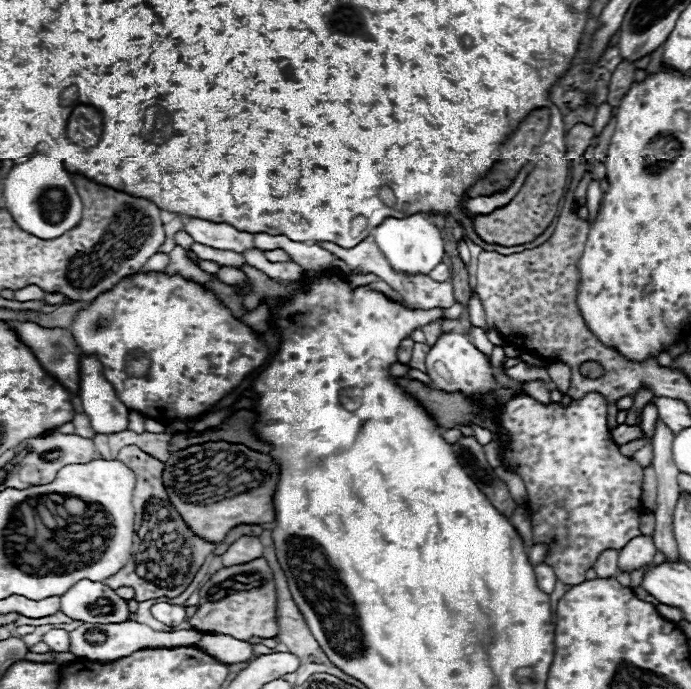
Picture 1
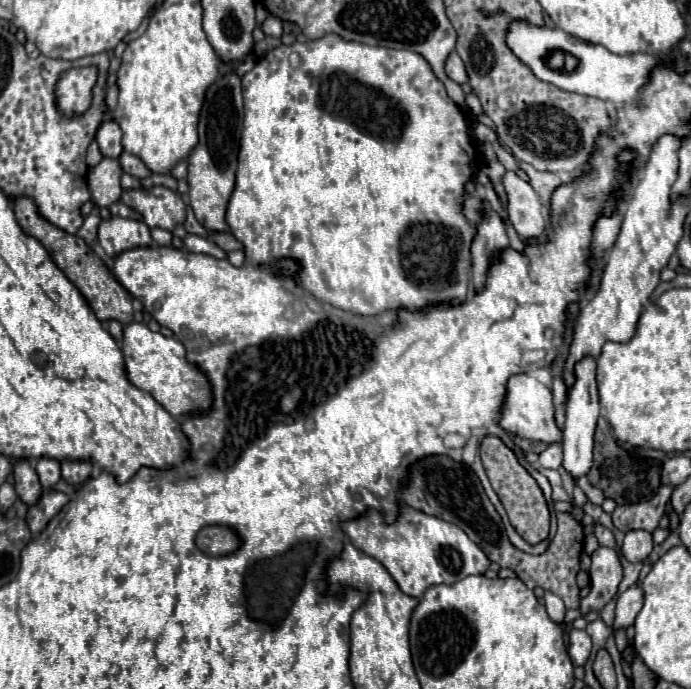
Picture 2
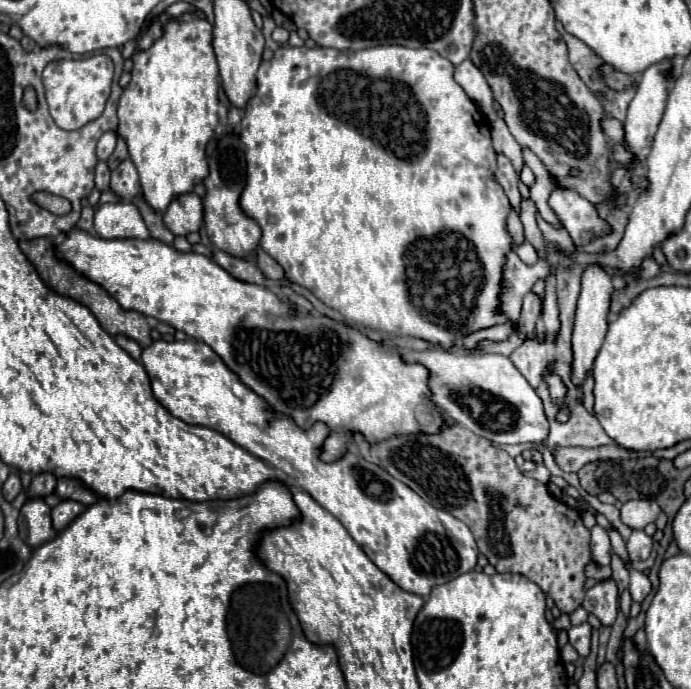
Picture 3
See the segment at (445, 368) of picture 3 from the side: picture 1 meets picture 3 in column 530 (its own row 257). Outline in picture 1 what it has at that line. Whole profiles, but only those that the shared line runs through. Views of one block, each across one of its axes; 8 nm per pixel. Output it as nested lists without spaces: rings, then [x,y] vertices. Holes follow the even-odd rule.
[[[412,214],[408,218],[386,218],[380,226],[373,228],[372,235],[376,238],[378,248],[396,270],[428,274],[444,258],[442,234],[434,224],[428,222],[428,218],[424,218],[424,214]]]

